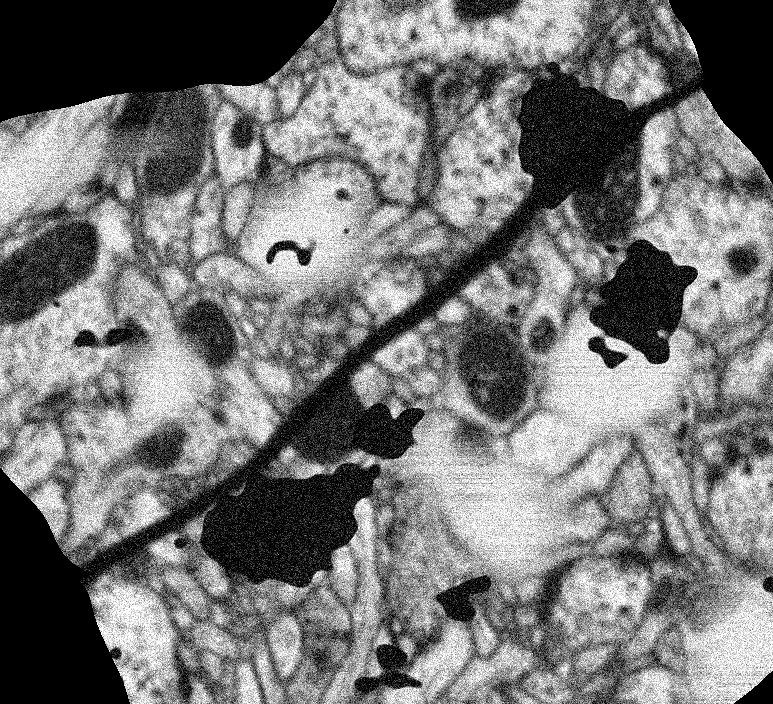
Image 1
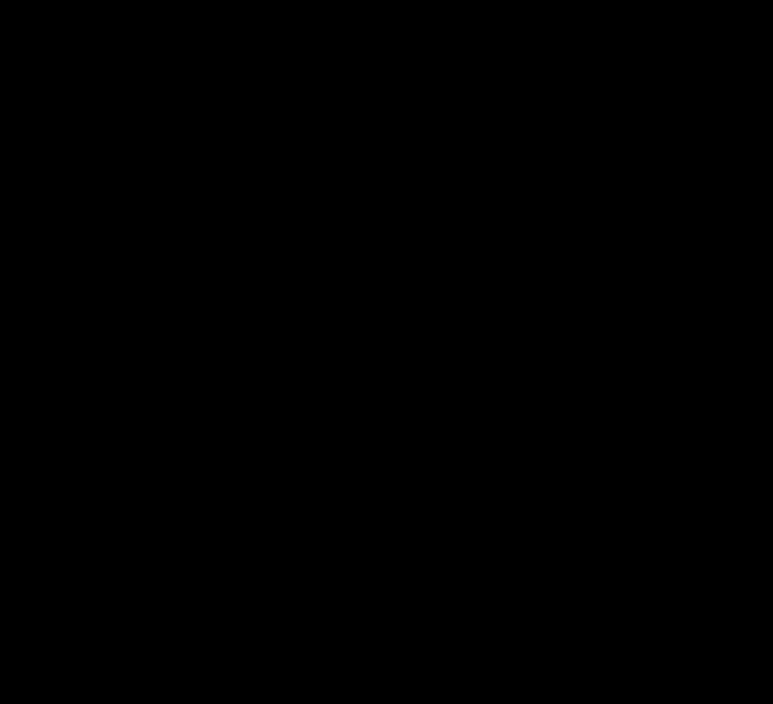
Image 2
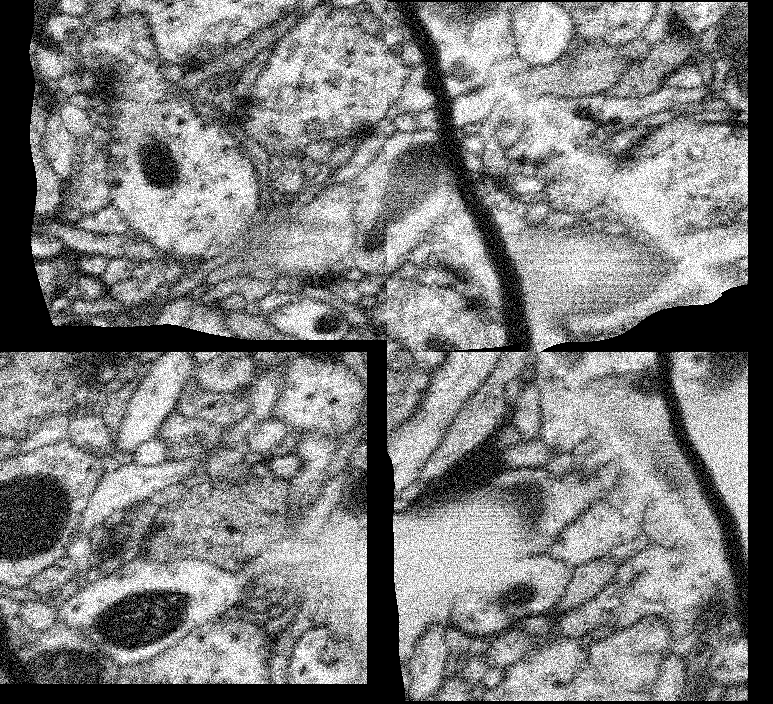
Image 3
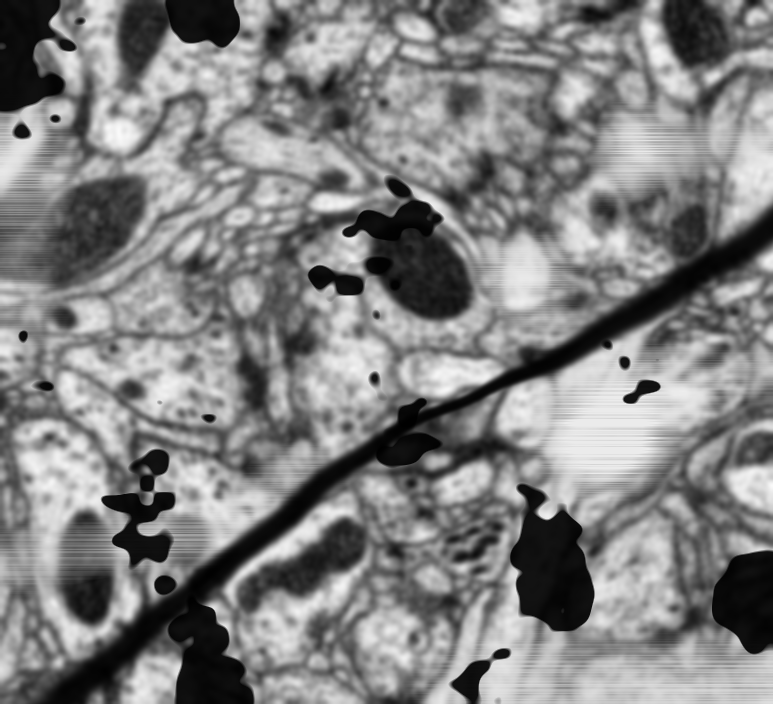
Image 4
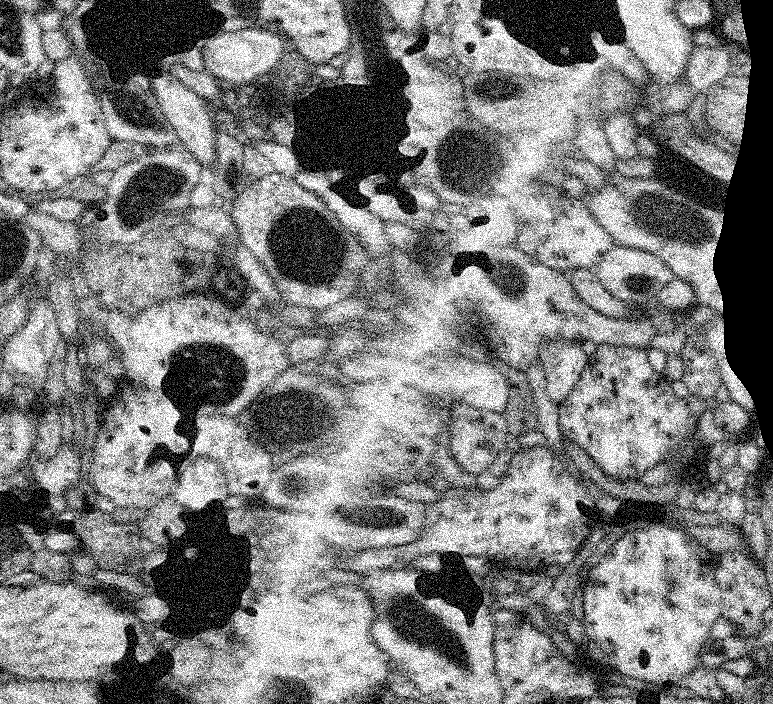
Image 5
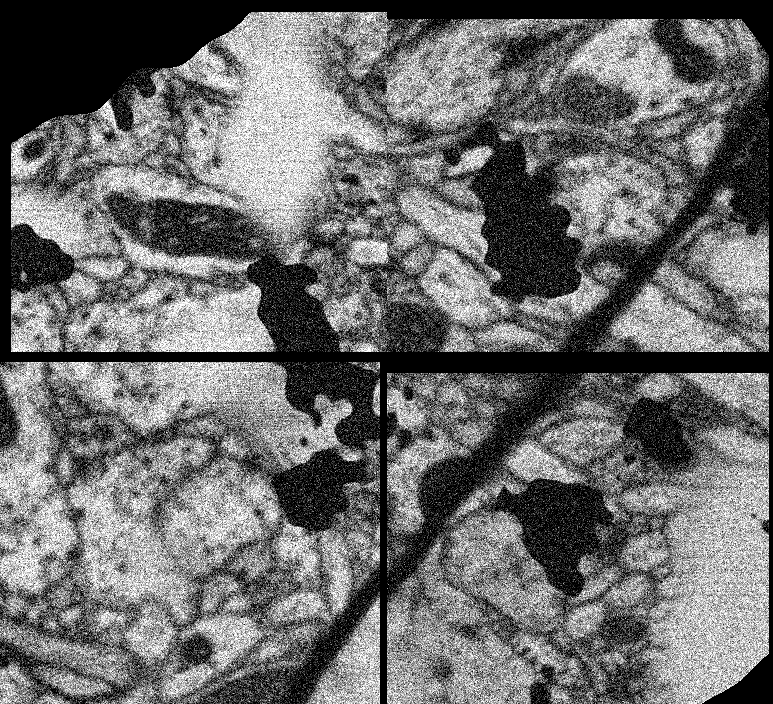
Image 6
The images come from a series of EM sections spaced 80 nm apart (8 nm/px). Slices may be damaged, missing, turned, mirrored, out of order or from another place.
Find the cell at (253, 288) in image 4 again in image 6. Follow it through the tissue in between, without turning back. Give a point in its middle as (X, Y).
(336, 550)

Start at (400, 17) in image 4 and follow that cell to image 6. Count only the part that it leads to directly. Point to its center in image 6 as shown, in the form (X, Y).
(582, 620)

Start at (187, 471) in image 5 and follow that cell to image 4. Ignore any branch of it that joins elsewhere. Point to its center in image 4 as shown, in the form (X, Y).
(527, 416)

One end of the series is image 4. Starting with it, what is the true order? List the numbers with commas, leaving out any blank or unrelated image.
4, 6, 1, 3, 5

